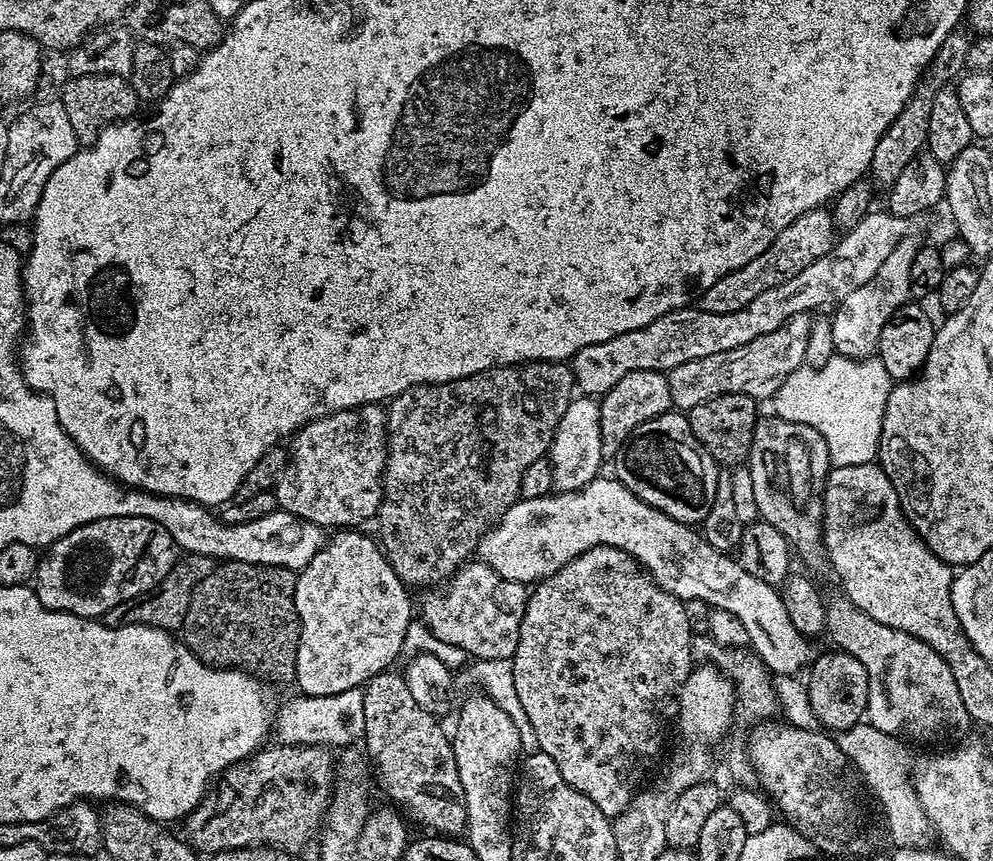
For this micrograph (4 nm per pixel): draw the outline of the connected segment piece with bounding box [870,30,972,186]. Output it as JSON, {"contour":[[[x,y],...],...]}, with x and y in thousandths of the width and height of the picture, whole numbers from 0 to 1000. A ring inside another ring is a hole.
{"contour":[[[964,35],[957,38],[953,49],[949,49],[949,53],[945,53],[945,63],[941,63],[935,80],[926,87],[926,94],[922,98],[912,123],[902,134],[900,142],[892,151],[892,156],[888,156],[888,160],[884,160],[884,170],[880,170],[876,204],[879,204],[884,213],[890,214],[889,216],[896,216],[900,211],[904,211],[904,202],[908,202],[908,197],[912,197],[913,190],[921,181],[925,181],[927,177],[932,175],[937,151],[937,132],[945,105],[958,99],[974,80],[974,63],[977,60],[979,46],[976,38],[971,37]]]}

